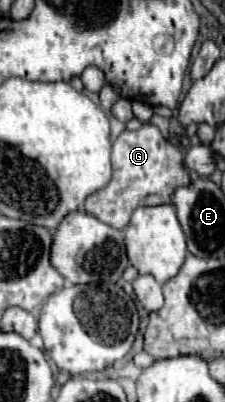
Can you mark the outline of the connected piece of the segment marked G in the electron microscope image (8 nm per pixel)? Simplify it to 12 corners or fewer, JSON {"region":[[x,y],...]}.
{"region":[[154,124],[112,146],[112,180],[84,208],[124,228],[134,208],[190,184]]}

